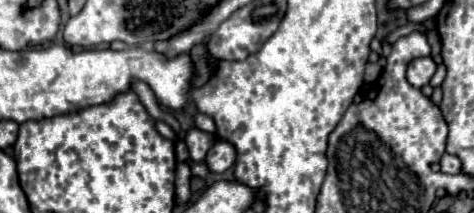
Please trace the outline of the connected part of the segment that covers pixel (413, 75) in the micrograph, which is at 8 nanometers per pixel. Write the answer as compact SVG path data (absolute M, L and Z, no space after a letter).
M425 56L425 58L417 58L409 64L407 68L407 82L415 88L421 88L425 84L429 84L431 76L435 74L435 62L431 56Z

